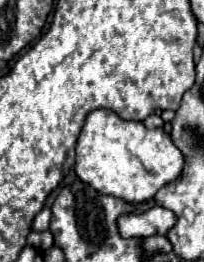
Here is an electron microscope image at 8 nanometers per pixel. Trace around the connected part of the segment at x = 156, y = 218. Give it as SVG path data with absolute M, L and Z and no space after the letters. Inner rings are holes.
M153 207L141 215L123 215L117 225L123 237L167 235L167 231L175 225L175 213L165 207Z

